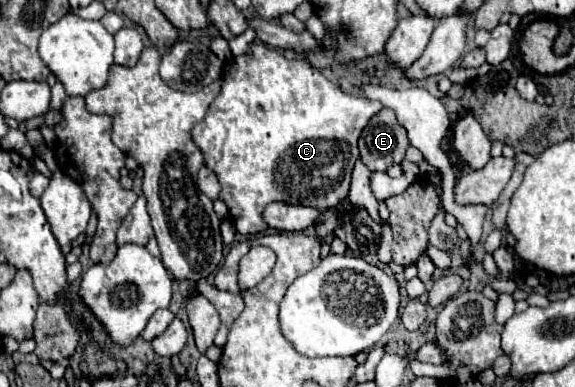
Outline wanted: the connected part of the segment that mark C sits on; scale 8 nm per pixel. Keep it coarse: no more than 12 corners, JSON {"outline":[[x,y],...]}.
{"outline":[[265,43],[193,127],[241,235],[339,205],[379,101]]}

